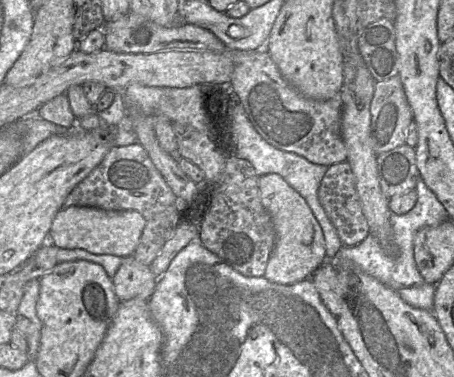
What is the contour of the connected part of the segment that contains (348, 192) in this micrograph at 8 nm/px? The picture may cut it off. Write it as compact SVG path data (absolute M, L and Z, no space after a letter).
M348 161L328 167L318 189L318 199L343 246L355 246L369 235L369 225L362 211L355 177Z

